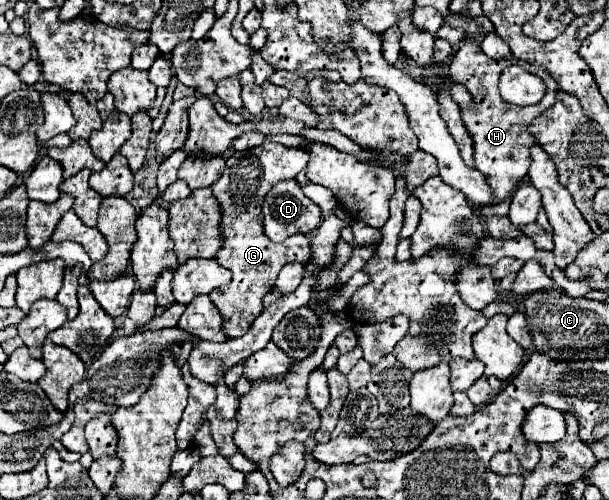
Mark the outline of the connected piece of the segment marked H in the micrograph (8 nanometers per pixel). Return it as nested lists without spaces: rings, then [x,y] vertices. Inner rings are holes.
[[[463,40],[459,44],[459,50],[455,52],[453,62],[449,64],[449,76],[455,82],[465,84],[467,90],[471,92],[473,100],[475,100],[475,108],[469,108],[469,110],[461,112],[463,122],[465,122],[465,126],[467,126],[471,138],[473,138],[475,168],[479,172],[483,172],[487,184],[491,186],[493,198],[497,202],[503,202],[505,198],[511,196],[511,192],[517,188],[517,184],[525,178],[525,174],[529,170],[529,164],[531,164],[529,146],[535,140],[533,140],[531,132],[527,132],[527,126],[531,124],[533,118],[537,118],[543,110],[547,110],[553,104],[559,86],[547,72],[541,72],[541,70],[533,68],[531,64],[527,64],[523,60],[509,58],[509,60],[489,60],[487,62],[487,56],[479,48],[479,44],[473,42],[473,40]],[[511,64],[517,64],[517,66],[529,70],[529,72],[535,72],[535,74],[545,74],[547,94],[545,94],[545,98],[539,104],[515,106],[515,104],[503,102],[503,98],[499,94],[499,86],[497,86],[499,84],[499,74],[501,74],[501,70],[505,70]]]

